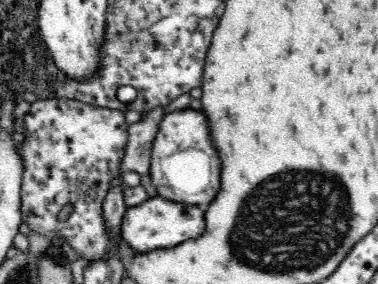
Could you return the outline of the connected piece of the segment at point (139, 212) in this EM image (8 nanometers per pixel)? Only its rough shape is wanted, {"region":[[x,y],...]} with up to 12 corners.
{"region":[[149,197],[130,207],[121,236],[134,252],[204,234],[199,207]]}

